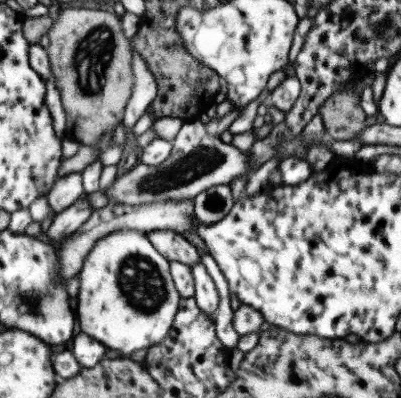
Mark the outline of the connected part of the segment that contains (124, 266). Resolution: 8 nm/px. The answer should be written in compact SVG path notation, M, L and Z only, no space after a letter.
M125 228L98 239L78 273L80 286L74 300L74 308L81 332L100 341L106 348L119 351L123 358L129 358L133 351L145 347L151 349L163 342L171 333L173 318L182 299L175 289L170 265L168 259L154 248L146 232L141 230Z

